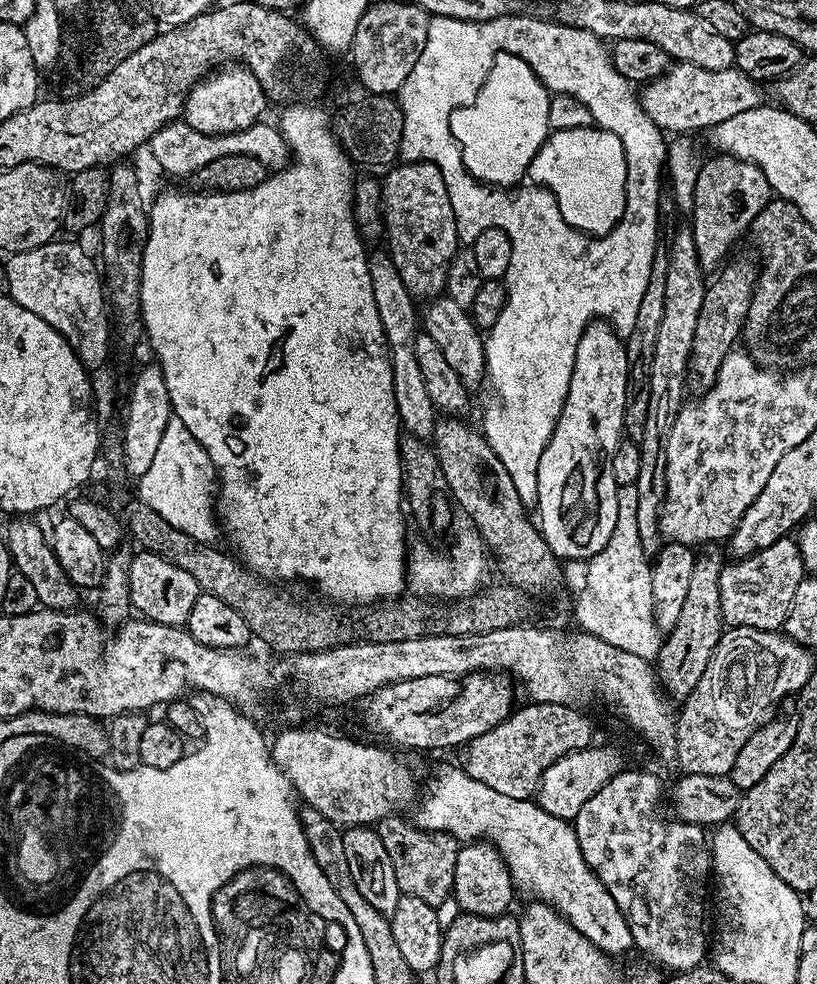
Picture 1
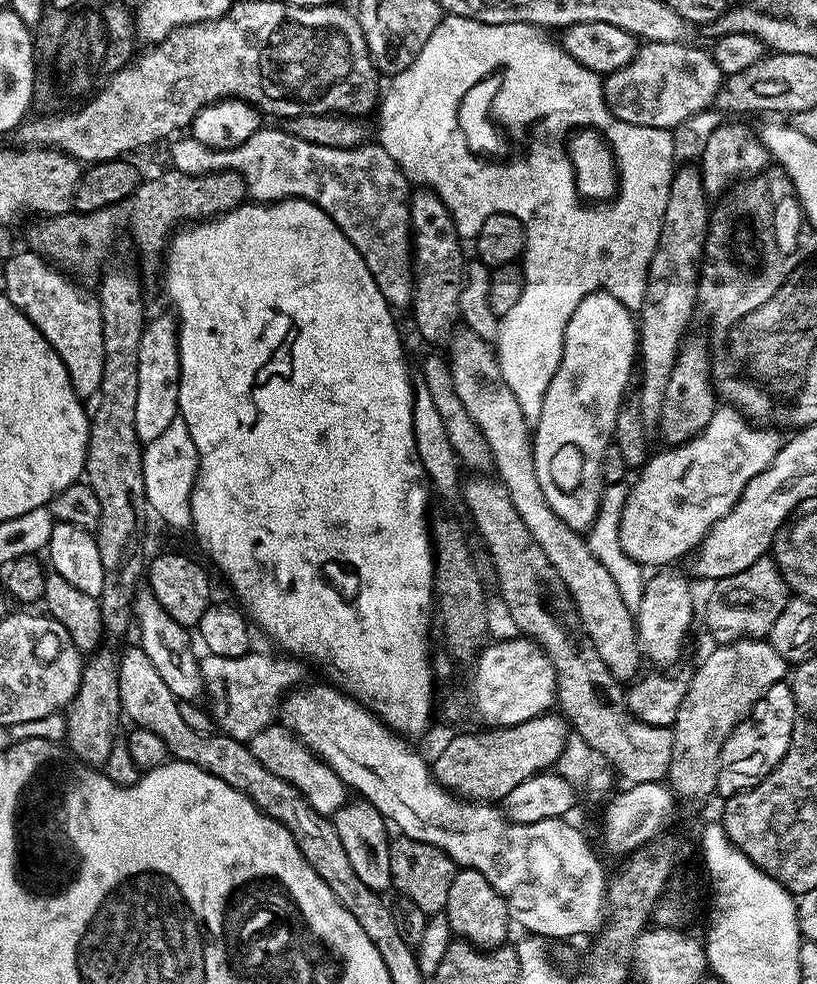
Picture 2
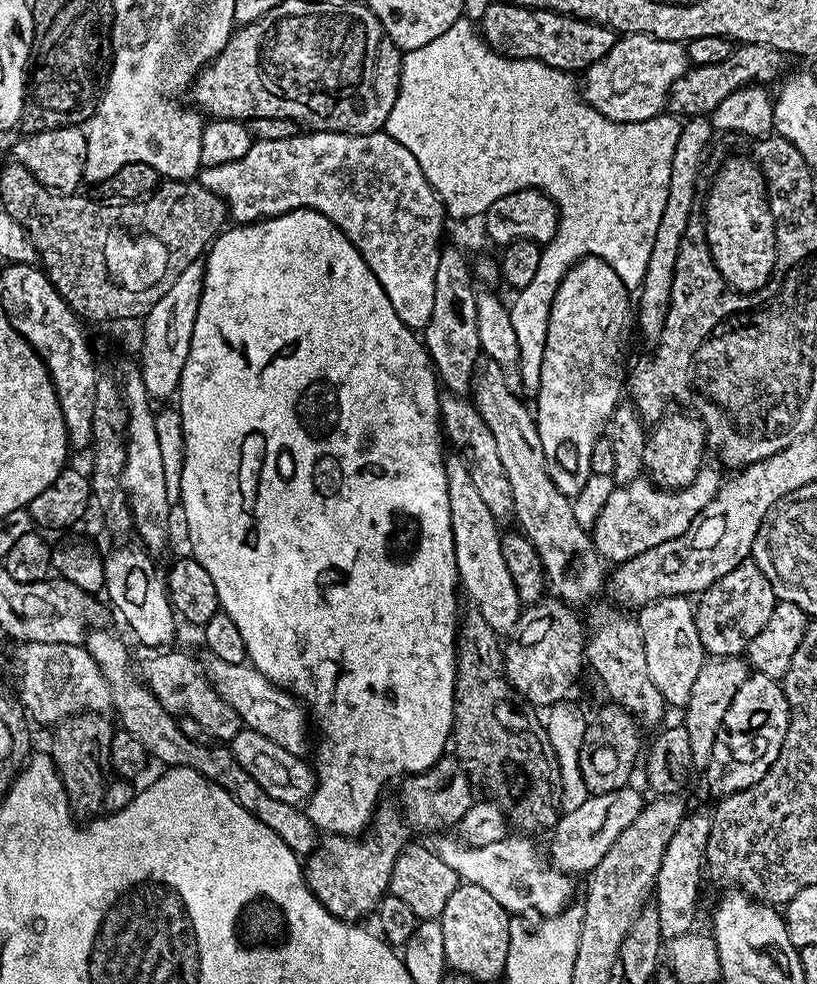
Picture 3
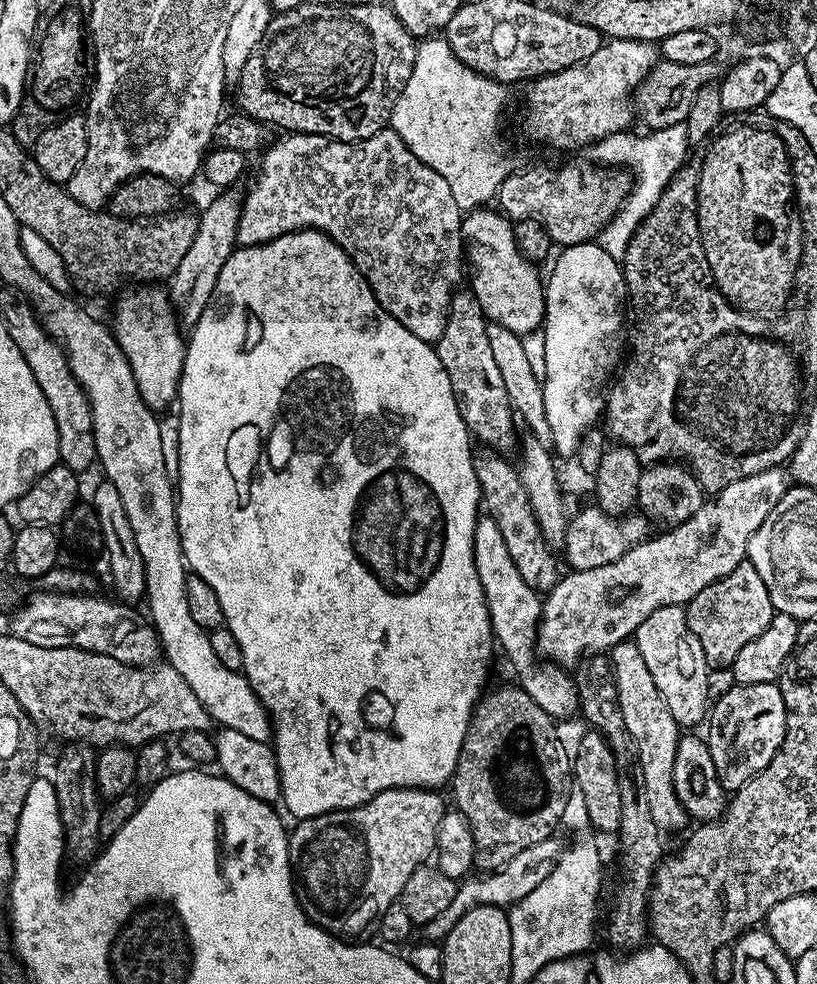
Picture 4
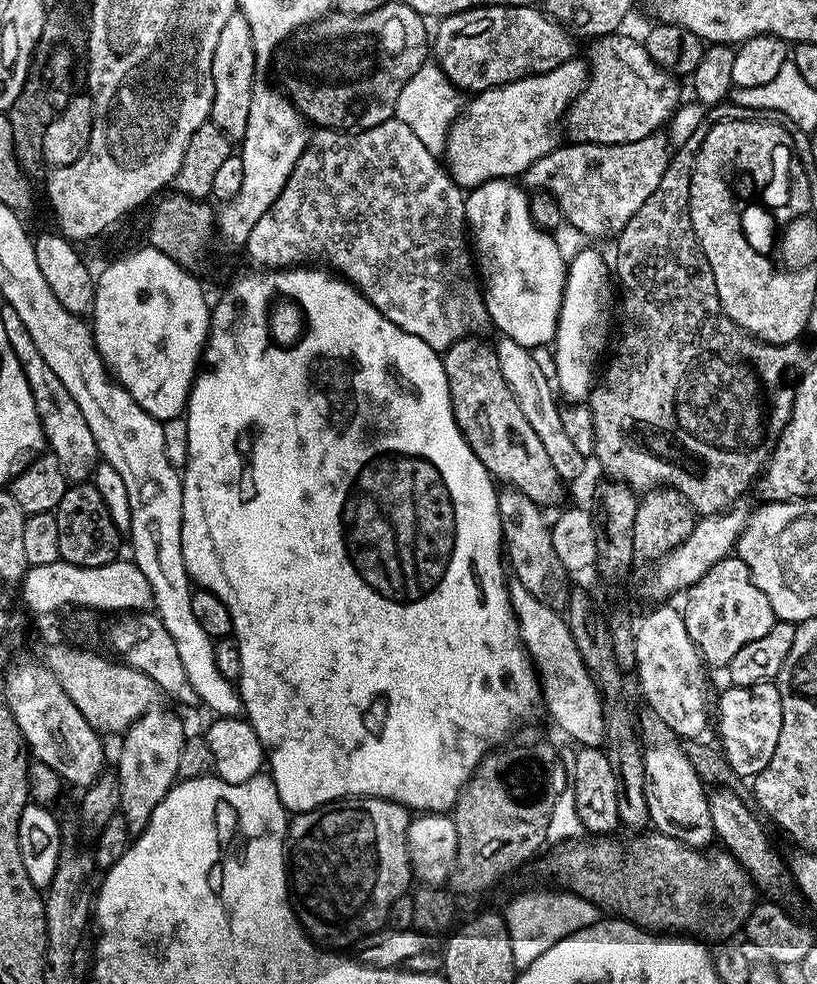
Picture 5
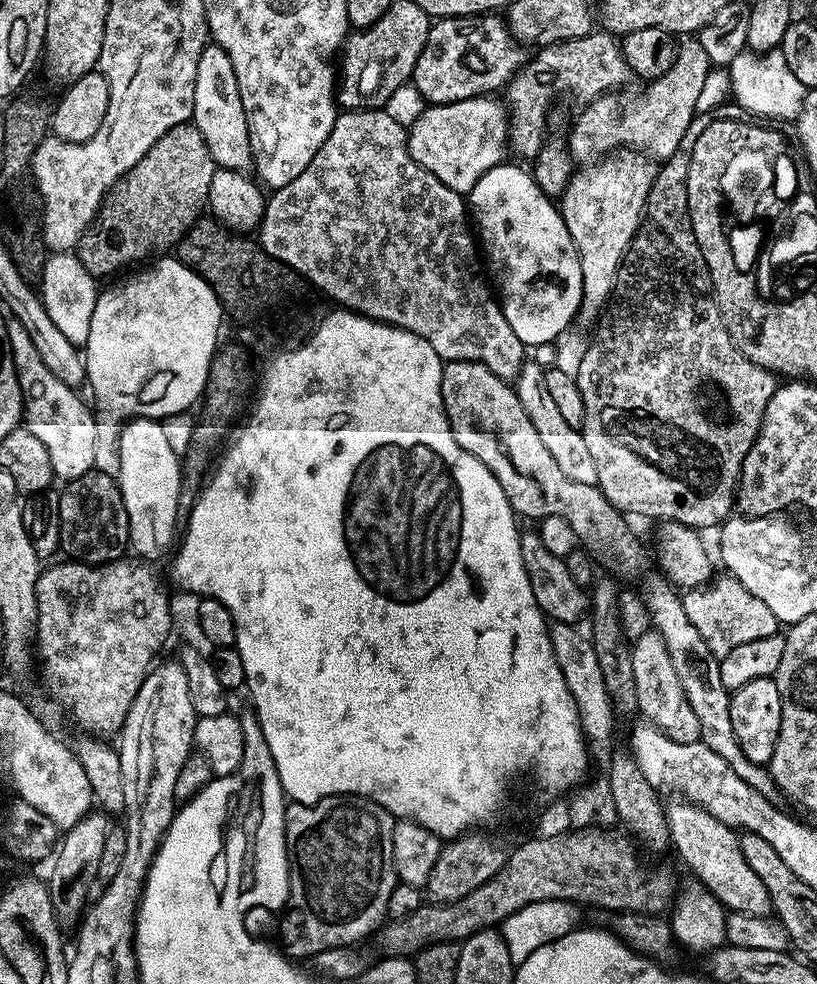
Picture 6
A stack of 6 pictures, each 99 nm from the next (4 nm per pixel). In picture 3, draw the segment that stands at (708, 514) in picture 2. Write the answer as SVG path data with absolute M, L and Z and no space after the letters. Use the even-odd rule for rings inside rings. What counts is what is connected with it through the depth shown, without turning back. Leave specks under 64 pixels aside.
M705 466L688 488L660 488L647 478L616 486L590 529L592 542L608 562L623 562L646 550L654 550L654 546L670 542L670 538L683 536L692 519L716 497L721 483L722 476L711 466Z

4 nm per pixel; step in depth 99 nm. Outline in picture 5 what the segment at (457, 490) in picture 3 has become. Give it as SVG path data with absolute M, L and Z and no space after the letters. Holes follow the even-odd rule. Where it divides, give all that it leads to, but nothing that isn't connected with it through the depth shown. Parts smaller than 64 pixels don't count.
M509 583L508 593L512 599L512 609L520 627L520 641L528 652L528 657L536 665L536 674L540 677L542 704L552 715L552 720L577 745L585 748L599 748L605 743L604 731L605 701L599 688L592 680L586 663L579 656L578 647L570 632L567 619L557 609L538 602L526 586Z

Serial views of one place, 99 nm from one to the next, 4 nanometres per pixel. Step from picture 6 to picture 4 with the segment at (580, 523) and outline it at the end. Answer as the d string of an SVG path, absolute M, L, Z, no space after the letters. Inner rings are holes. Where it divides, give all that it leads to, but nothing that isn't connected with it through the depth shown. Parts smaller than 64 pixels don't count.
M470 290L457 291L452 297L452 310L448 314L446 330L442 330L442 338L436 341L434 347L446 370L446 378L450 378L450 390L454 390L458 410L469 433L477 441L480 439L481 445L508 454L518 444L517 421L506 394L506 386L502 382L502 373L498 371L494 354L490 350L488 326L489 321L482 306L476 301L476 295Z

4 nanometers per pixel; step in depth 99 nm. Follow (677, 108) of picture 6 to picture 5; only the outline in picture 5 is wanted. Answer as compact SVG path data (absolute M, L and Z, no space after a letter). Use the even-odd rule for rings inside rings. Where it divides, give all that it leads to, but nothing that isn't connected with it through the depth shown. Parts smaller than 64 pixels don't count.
M663 135L647 136L638 142L629 144L568 144L557 146L547 152L538 162L534 162L522 173L522 184L525 189L538 192L549 192L558 202L560 215L572 228L577 228L584 236L615 237L630 222L634 214L654 194L658 182L662 182L662 174L670 159L670 144Z

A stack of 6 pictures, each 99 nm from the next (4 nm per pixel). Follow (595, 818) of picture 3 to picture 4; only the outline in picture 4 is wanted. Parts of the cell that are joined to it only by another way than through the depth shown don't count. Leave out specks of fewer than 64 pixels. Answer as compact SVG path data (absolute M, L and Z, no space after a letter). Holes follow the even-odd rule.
M551 836L543 839L542 842L536 842L528 846L526 850L516 854L510 862L504 864L503 868L487 873L484 878L474 878L475 876L463 879L458 885L454 899L450 906L446 906L437 917L432 918L430 922L421 925L419 936L425 943L443 943L447 934L454 930L455 923L462 918L462 915L474 906L478 905L498 905L503 908L511 907L526 895L530 894L536 886L548 878L554 867L560 860L564 849L563 842L556 840L557 837Z

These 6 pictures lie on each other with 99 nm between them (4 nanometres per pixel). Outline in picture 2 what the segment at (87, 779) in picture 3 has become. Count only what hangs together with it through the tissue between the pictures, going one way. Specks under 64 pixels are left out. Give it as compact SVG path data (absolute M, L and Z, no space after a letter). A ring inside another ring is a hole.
M97 650L87 657L80 675L79 690L64 712L65 741L69 751L89 767L103 767L116 737L116 712L119 709L118 656L114 651Z

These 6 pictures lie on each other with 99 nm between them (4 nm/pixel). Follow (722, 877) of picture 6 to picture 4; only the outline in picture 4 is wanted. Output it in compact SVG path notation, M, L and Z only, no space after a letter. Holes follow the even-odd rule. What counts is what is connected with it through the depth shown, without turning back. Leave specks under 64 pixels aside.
M634 642L614 646L610 653L612 672L618 686L618 706L622 706L622 718L626 718L626 730L636 744L636 759L644 775L644 793L650 805L650 818L661 830L680 828L689 823L690 817L674 788L674 758L678 754L678 742L682 729L677 724L670 706L662 698L654 678L646 667L646 658Z

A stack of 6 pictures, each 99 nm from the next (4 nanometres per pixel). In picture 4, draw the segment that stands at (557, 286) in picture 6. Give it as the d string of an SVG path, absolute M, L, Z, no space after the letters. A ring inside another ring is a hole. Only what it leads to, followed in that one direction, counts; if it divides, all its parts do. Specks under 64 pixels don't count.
M485 206L469 211L460 221L460 237L464 240L464 254L470 265L470 291L476 295L476 301L482 306L485 317L493 324L500 324L506 330L518 334L521 338L529 332L539 329L544 322L542 313L542 297L545 281L541 269L526 259L516 241L516 229L513 221L503 212Z

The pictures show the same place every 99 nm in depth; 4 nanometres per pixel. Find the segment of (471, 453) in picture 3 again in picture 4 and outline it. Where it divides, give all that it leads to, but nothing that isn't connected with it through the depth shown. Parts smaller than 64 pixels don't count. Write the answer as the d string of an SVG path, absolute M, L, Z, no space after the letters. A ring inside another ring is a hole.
M487 446L481 447L473 455L472 461L483 507L486 509L486 514L494 518L494 522L498 522L498 530L506 542L506 550L509 551L510 558L514 558L514 566L518 566L518 574L522 574L526 586L546 594L560 581L562 564L560 568L559 562L556 561L557 553L552 545L546 542L538 526L538 518L534 518L534 510L530 506L530 494L526 494L526 486L522 486L519 467L513 461L511 464L505 455L497 454Z

